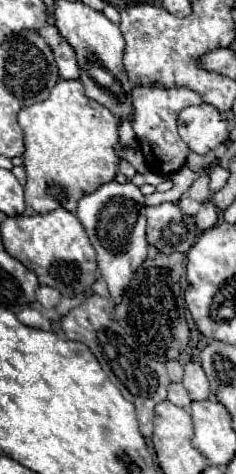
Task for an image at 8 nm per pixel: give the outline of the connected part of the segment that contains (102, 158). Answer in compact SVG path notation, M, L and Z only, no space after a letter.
M79 80L57 82L47 100L23 108L17 120L25 142L25 202L37 214L47 214L55 208L75 212L81 196L115 178L119 166L115 154L119 118L99 102L89 100Z

